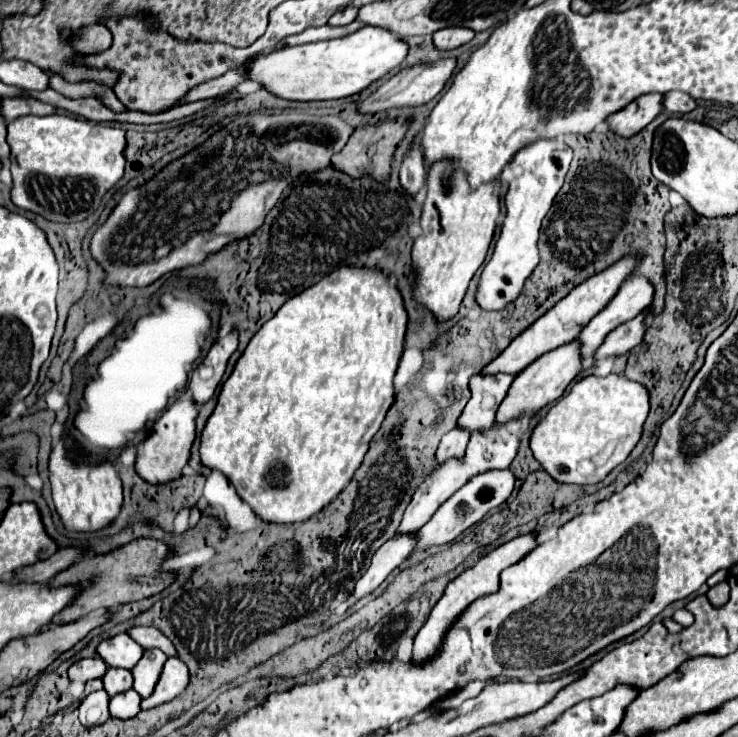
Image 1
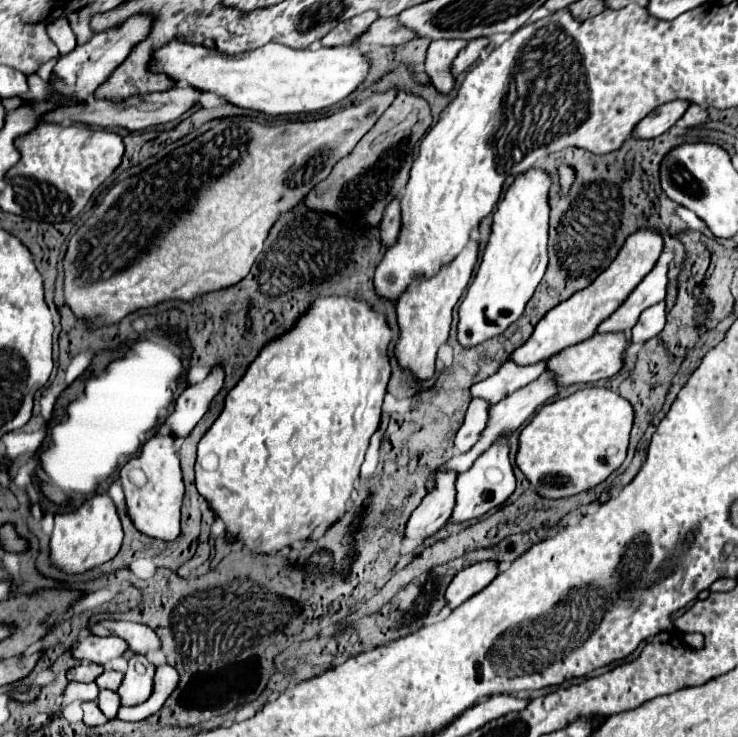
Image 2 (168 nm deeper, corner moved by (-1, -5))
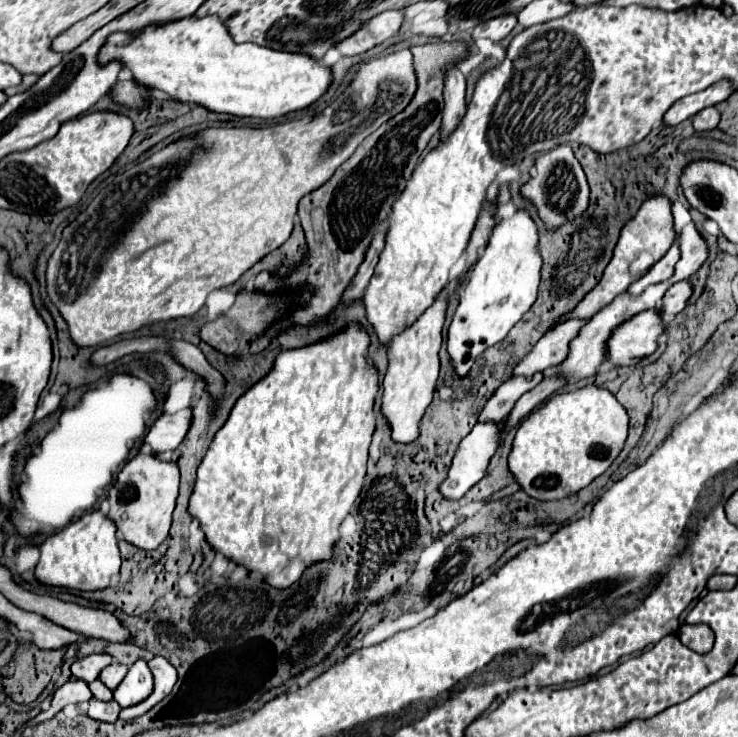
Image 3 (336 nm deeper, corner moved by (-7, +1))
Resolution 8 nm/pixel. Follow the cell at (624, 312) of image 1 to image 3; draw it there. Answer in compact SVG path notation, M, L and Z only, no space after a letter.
M677 239L677 241L673 243L673 247L667 251L667 255L663 255L641 279L637 279L635 283L631 283L627 291L629 291L631 295L639 295L639 293L643 293L649 285L661 283L661 281L669 279L669 277L673 275L673 269L675 269L675 265L677 265L679 257L681 257L681 251L679 251L679 239Z

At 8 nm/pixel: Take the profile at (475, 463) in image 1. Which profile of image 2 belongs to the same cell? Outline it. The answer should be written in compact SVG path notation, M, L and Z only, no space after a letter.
M545 371L545 373L543 373L539 379L535 379L533 383L529 383L529 385L521 387L519 391L515 391L515 393L507 395L505 399L501 399L501 403L493 405L493 407L489 409L489 425L485 427L485 431L481 431L481 439L479 439L479 441L477 441L477 443L475 443L475 445L473 445L467 453L455 455L455 457L451 457L447 463L443 463L439 469L435 469L435 471L429 475L427 483L425 483L427 491L433 491L437 473L455 471L455 473L459 475L459 473L463 473L463 471L469 471L469 467L473 467L473 463L477 461L477 455L481 455L481 451L489 449L493 443L497 443L497 439L507 439L513 431L517 431L517 427L521 427L521 425L523 425L529 417L533 417L533 415L535 415L537 407L541 407L545 401L549 401L549 399L551 399L551 397L555 397L557 393L559 393L559 387L557 387L557 383L553 381L553 375L551 375L549 371Z

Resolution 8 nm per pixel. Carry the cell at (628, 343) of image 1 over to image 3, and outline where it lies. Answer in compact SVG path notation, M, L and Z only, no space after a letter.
M689 279L675 283L675 285L665 293L665 297L663 297L663 307L661 307L661 311L663 311L665 321L669 321L669 319L673 319L677 313L681 313L681 311L685 309L685 305L687 305L687 301L689 301L691 295L693 295L693 285L691 285Z

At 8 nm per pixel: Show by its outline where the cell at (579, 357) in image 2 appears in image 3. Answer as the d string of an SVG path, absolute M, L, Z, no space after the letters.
M649 309L649 311L639 313L637 317L631 317L623 325L619 325L613 331L611 339L607 341L609 361L615 365L637 365L643 357L649 357L651 353L655 353L657 339L663 335L663 331L665 331L665 325L663 325L659 309Z

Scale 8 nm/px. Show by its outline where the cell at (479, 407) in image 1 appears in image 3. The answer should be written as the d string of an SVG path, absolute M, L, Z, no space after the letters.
M567 319L565 323L559 323L555 329L547 331L533 351L515 367L513 375L525 375L531 377L537 371L545 371L549 367L559 365L561 361L567 359L569 353L569 343L579 335L579 329L587 323L589 319Z

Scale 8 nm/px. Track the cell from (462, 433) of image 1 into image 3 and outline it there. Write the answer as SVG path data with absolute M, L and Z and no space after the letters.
M535 373L531 379L527 379L527 377L511 377L509 381L505 381L493 393L493 397L487 401L487 405L483 407L483 411L479 415L479 421L501 421L503 417L507 417L507 413L511 413L515 401L523 393L533 389L539 381L543 381L543 373Z

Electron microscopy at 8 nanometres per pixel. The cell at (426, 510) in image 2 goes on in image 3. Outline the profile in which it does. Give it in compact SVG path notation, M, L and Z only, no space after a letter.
M503 421L477 423L461 441L449 477L441 485L441 493L449 499L461 499L487 473L487 467L501 443Z

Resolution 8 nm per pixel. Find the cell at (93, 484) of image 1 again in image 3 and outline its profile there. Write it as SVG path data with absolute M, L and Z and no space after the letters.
M99 511L87 513L73 525L67 525L59 533L47 537L47 541L39 547L39 551L41 551L41 559L35 567L35 579L47 587L101 591L109 587L111 577L119 573L119 565L121 565L115 525Z

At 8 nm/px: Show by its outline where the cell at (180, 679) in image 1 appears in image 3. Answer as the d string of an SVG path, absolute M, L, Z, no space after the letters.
M153 657L151 661L147 661L147 667L151 669L151 675L153 675L153 693L145 701L141 701L139 705L133 705L129 709L121 709L119 719L141 717L143 713L147 713L151 707L155 707L159 701L163 701L171 693L175 681L177 681L175 667L163 657Z

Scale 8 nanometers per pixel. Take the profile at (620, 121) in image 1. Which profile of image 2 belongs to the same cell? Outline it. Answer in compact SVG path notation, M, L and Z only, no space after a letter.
M669 101L657 107L653 113L649 113L641 123L637 125L637 131L633 131L635 139L653 139L665 133L675 121L685 113L689 101Z

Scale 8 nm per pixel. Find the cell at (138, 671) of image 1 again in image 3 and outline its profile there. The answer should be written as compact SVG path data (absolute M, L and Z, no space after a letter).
M137 661L129 667L129 673L121 681L121 685L113 691L113 699L125 709L147 699L151 689L153 689L153 677L149 673L149 667L145 661Z

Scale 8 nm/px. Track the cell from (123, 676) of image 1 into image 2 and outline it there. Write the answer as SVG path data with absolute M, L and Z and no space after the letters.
M105 671L103 675L99 675L99 679L95 683L99 685L99 689L117 691L119 685L121 685L121 679L123 679L123 673L121 671Z

